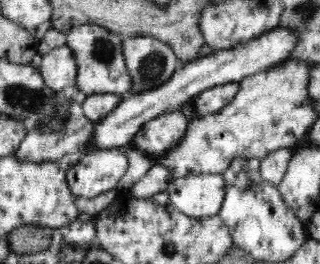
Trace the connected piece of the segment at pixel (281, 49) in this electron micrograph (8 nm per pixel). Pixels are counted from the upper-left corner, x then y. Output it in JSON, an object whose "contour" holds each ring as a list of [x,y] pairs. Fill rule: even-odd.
{"contour":[[[280,25],[271,32],[264,33],[256,41],[248,41],[246,45],[236,48],[216,50],[214,55],[182,61],[176,68],[173,76],[164,85],[144,93],[133,93],[123,97],[122,101],[105,118],[96,123],[93,133],[96,150],[109,150],[132,146],[133,135],[150,118],[157,117],[161,112],[180,110],[182,105],[192,103],[193,98],[210,86],[224,85],[239,82],[242,78],[264,72],[269,67],[288,58],[288,53],[293,49],[295,37],[292,32],[282,29]]]}

